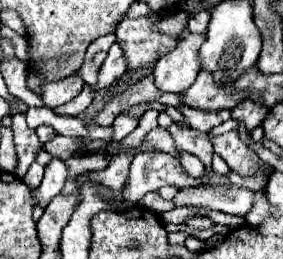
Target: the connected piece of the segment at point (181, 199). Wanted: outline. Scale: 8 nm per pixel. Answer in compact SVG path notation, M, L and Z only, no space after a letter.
M186 187L172 199L176 207L198 206L246 217L254 205L254 193L248 189L227 187Z

